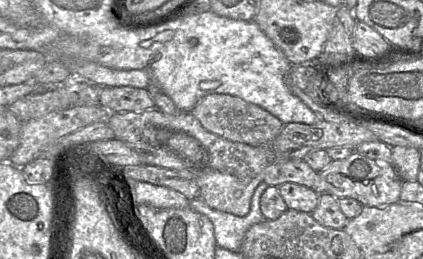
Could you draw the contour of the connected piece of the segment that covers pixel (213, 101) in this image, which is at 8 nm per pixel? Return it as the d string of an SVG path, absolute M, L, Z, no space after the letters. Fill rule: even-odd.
M209 94L202 97L192 109L191 114L207 131L229 141L251 146L270 144L284 127L281 120L260 106L228 94Z

